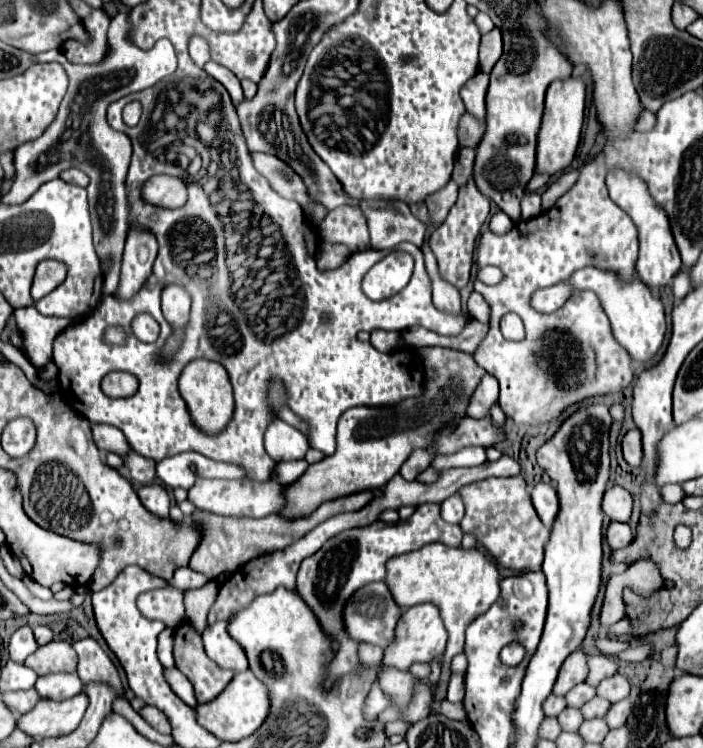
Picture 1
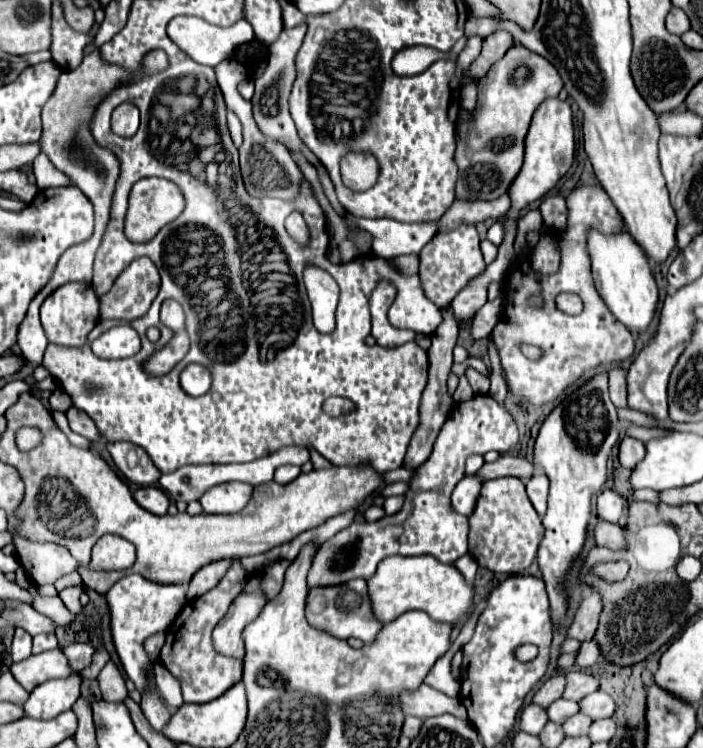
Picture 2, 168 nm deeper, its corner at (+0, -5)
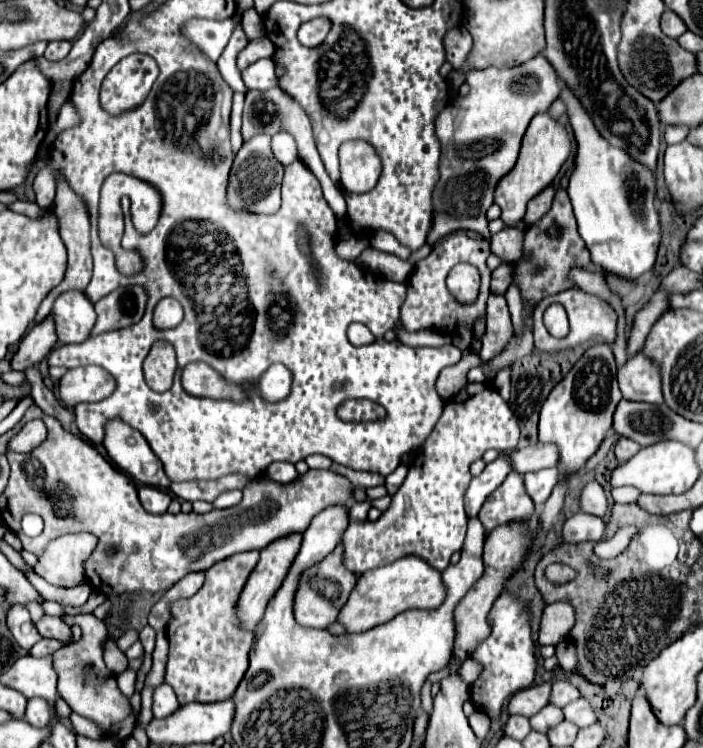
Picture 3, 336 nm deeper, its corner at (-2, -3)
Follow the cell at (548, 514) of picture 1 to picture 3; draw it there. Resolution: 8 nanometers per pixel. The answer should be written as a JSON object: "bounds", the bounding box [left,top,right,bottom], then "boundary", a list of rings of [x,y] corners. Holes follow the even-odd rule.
{"bounds":[525,468,559,506],"boundary":[[[547,468],[547,470],[539,470],[539,472],[529,472],[525,474],[525,488],[527,494],[533,498],[533,502],[537,506],[543,506],[547,502],[547,498],[551,496],[553,486],[559,482],[559,472],[557,468]]]}

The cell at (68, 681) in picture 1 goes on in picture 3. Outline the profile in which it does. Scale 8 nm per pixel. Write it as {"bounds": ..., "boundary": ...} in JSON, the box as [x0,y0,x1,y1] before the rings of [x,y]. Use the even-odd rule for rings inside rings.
{"bounds":[25,698,53,728],"boundary":[[[31,698],[27,702],[27,710],[25,710],[25,720],[37,728],[47,726],[47,722],[51,720],[53,714],[53,706],[47,704],[47,700],[43,698]]]}

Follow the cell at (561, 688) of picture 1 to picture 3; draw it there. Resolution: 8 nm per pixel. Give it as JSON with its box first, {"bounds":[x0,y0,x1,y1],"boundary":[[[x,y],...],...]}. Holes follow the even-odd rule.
{"bounds":[509,682,551,716],"boundary":[[[543,682],[539,686],[525,688],[517,692],[509,702],[509,714],[521,714],[521,716],[533,716],[543,706],[549,704],[551,696],[551,682]]]}

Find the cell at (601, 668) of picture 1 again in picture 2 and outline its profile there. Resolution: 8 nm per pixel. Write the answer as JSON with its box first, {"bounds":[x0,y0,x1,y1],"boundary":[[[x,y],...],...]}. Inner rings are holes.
{"bounds":[563,670,599,702],"boundary":[[[579,670],[567,672],[565,678],[567,678],[565,692],[563,692],[563,698],[565,700],[579,702],[581,698],[585,698],[587,694],[591,694],[591,692],[595,692],[599,688],[599,680],[595,676],[585,674],[585,672],[579,672]]]}

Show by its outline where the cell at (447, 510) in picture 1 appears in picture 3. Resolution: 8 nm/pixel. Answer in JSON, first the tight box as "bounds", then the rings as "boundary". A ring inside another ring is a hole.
{"bounds":[465,454,511,518],"boundary":[[[501,454],[495,462],[487,464],[485,470],[475,476],[465,492],[465,512],[469,518],[477,518],[483,502],[487,496],[505,480],[505,476],[511,472],[511,464],[505,454]]]}

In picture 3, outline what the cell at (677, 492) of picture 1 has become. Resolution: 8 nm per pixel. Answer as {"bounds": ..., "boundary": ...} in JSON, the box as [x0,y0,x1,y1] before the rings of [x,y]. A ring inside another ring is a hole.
{"bounds":[611,486,641,504],"boundary":[[[625,486],[625,488],[613,488],[613,490],[611,490],[613,500],[615,500],[615,502],[623,502],[623,504],[635,502],[639,494],[641,494],[641,492],[639,492],[637,488],[627,488],[627,486]]]}

